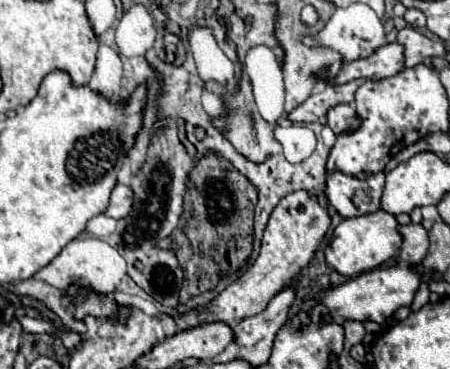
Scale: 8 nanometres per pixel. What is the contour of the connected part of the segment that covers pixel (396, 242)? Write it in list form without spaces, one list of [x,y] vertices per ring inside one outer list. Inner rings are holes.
[[[380,210],[376,214],[368,214],[368,216],[342,220],[334,228],[334,238],[332,238],[330,246],[326,248],[326,264],[332,266],[338,274],[348,276],[348,278],[378,268],[382,262],[396,256],[396,252],[402,244],[402,236],[398,234],[396,226],[398,226],[396,218],[384,210]]]

